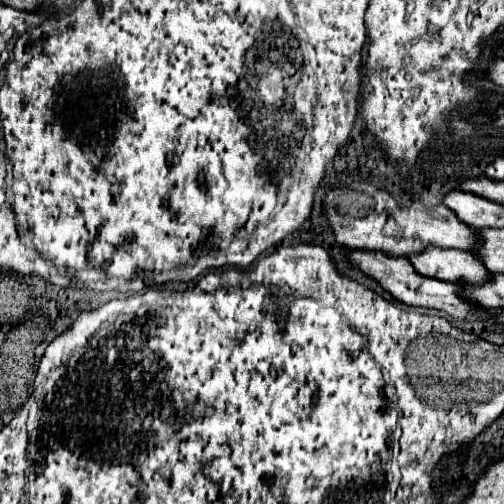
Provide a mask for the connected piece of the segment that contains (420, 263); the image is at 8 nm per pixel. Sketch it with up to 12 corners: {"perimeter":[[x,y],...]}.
{"perimeter":[[463,249],[409,255],[415,271],[443,281],[485,283],[493,273]]}

